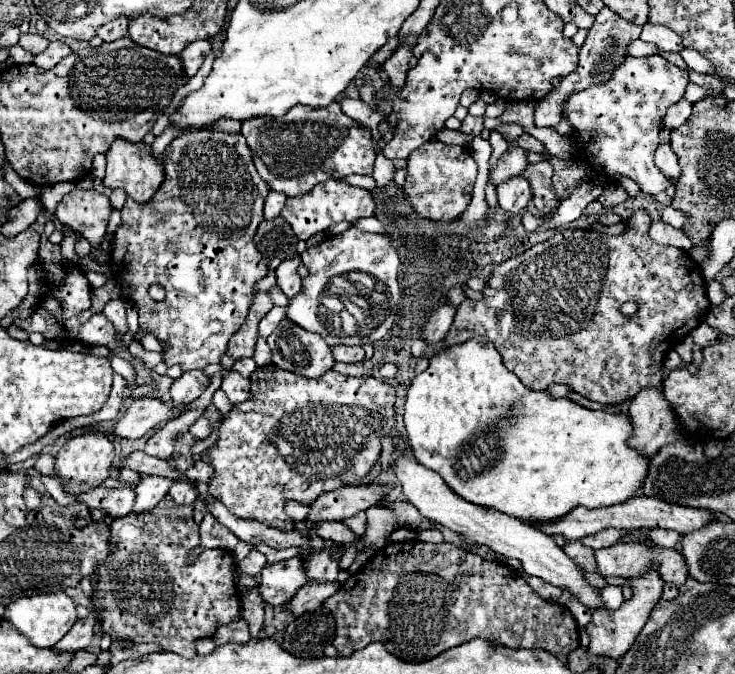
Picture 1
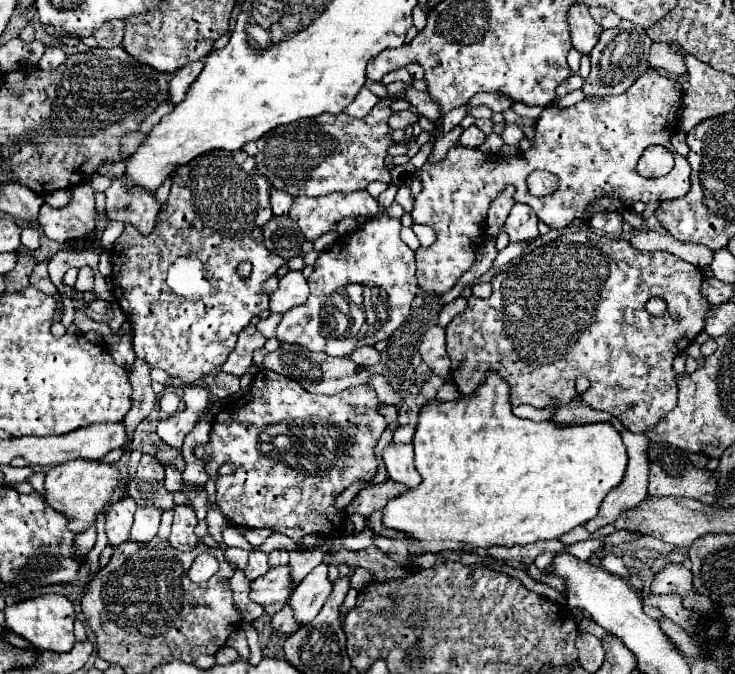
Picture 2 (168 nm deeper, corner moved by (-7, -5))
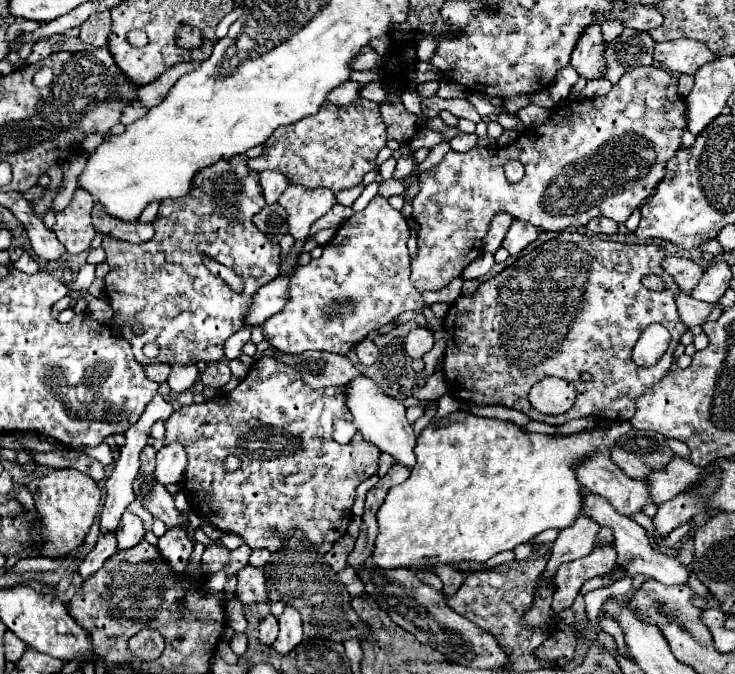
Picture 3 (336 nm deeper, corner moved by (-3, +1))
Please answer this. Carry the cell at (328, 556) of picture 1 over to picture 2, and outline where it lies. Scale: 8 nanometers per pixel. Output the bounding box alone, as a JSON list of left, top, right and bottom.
[288,563,332,626]

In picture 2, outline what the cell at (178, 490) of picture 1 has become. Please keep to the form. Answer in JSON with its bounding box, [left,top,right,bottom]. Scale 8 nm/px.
[168,506,198,552]

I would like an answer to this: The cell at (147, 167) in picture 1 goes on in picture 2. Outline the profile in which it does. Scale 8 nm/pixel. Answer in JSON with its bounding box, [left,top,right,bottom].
[106,176,160,236]

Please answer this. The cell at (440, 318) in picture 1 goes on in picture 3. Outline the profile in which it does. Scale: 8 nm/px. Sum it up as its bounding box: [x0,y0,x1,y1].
[404,328,434,358]

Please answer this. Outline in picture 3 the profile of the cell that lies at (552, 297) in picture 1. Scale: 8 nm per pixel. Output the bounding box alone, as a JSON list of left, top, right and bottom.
[442,230,688,424]

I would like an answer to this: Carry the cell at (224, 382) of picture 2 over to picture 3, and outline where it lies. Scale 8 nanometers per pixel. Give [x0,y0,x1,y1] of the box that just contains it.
[202,362,232,388]

